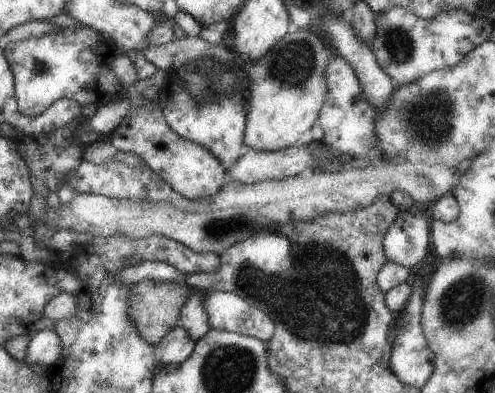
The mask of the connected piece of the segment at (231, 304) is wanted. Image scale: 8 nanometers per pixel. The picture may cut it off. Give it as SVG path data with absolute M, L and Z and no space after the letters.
M232 291L205 292L204 306L212 329L225 330L267 342L275 331L274 321L263 310L248 304Z

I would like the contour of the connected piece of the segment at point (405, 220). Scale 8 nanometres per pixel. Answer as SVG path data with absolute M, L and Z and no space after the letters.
M422 208L415 213L400 211L383 238L387 260L407 267L418 264L432 249L431 221Z

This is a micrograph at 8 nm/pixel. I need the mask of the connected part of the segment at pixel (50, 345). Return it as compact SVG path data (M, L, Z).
M40 329L31 335L24 361L28 365L53 367L62 356L62 343L55 330Z

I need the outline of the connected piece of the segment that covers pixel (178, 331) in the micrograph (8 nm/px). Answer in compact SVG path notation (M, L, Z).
M176 325L157 347L159 366L180 366L194 350L196 341L180 325Z

